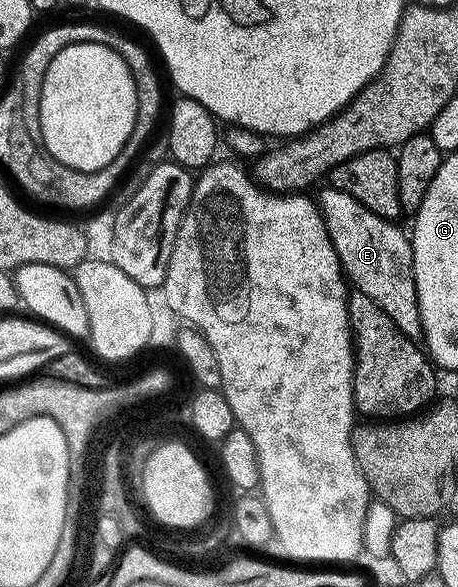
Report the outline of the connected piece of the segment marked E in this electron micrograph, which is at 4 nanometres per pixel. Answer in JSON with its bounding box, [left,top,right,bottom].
[317,187,423,341]

